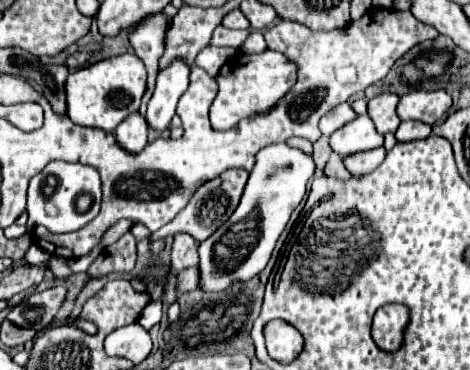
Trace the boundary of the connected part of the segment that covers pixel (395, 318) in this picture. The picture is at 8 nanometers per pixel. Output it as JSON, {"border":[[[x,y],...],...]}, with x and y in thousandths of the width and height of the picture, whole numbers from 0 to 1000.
{"border":[[[826,819],[809,830],[791,873],[791,916],[813,949],[847,949],[860,922],[860,889],[872,868],[872,841],[864,824]]]}

